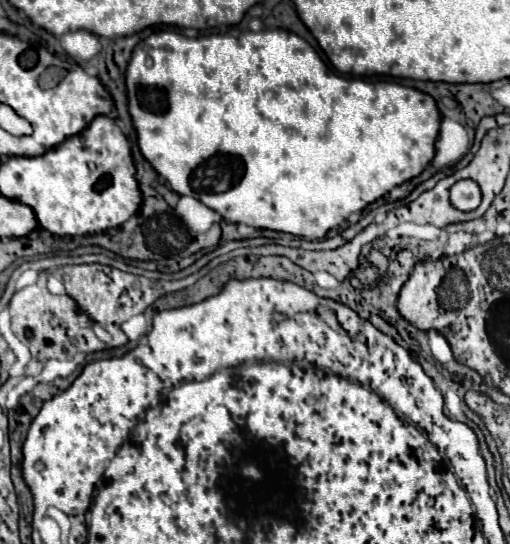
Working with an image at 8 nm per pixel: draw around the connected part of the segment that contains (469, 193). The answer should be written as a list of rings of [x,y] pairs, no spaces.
[[[458,180],[450,188],[450,202],[458,210],[464,210],[464,212],[476,210],[480,206],[480,200],[482,200],[482,192],[474,180]]]

